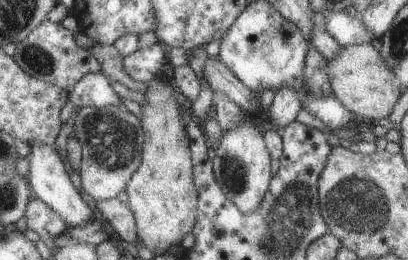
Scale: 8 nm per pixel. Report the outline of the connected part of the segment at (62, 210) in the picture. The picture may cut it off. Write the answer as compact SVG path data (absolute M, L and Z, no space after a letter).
M34 142L31 146L30 154L27 155L29 161L29 174L26 175L33 195L48 204L70 228L79 226L91 220L96 214L93 204L84 202L82 195L76 191L76 187L70 180L70 175L66 171L62 157L53 145Z

